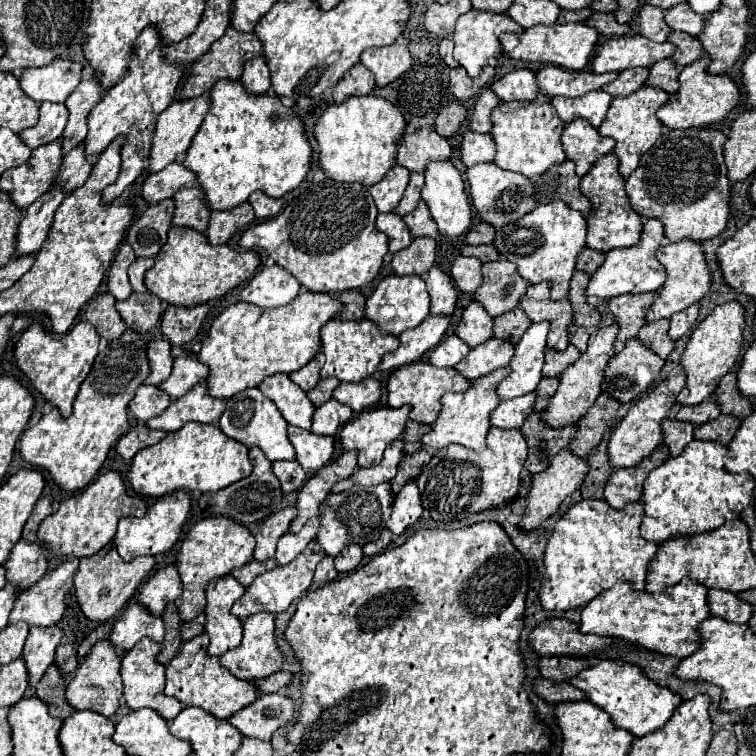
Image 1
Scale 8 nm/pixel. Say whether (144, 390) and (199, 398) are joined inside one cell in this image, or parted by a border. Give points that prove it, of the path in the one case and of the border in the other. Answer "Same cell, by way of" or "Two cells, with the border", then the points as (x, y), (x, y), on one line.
Two cells, with the border (145, 424), (149, 419), (165, 411), (172, 400)

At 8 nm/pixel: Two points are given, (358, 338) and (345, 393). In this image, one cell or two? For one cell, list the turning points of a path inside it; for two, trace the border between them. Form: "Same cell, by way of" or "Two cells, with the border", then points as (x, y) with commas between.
Two cells, with the border (340, 382), (358, 383), (359, 381), (366, 379), (367, 377), (375, 376)

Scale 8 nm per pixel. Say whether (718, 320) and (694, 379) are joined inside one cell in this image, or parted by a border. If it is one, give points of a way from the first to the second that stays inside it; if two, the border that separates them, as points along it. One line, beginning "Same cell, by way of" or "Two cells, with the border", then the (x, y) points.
Same cell, by way of (691, 374)

